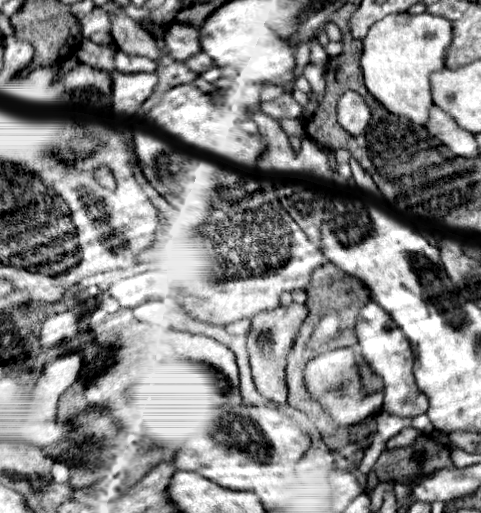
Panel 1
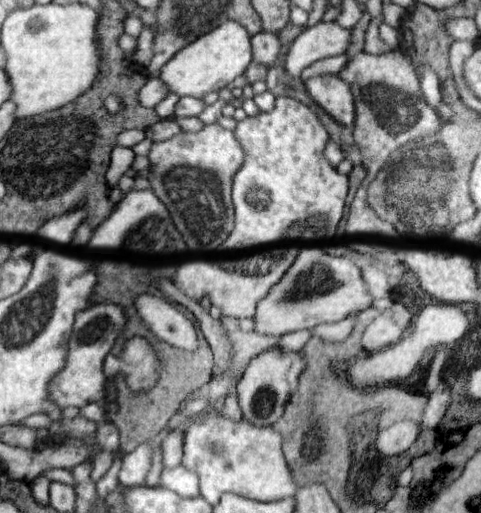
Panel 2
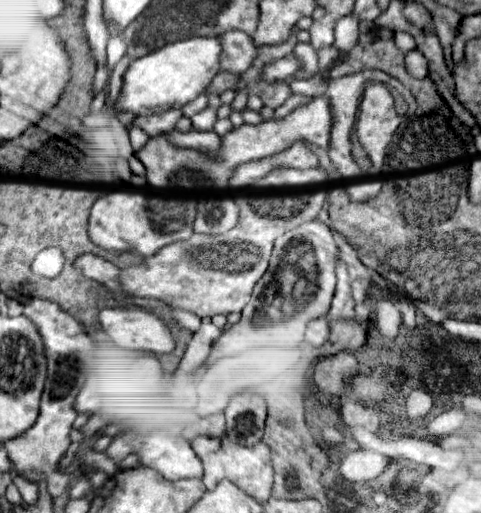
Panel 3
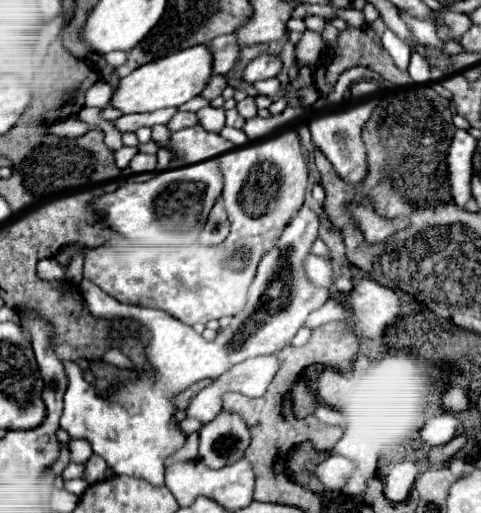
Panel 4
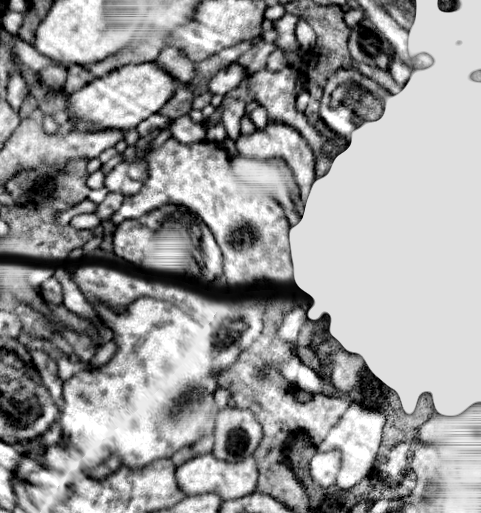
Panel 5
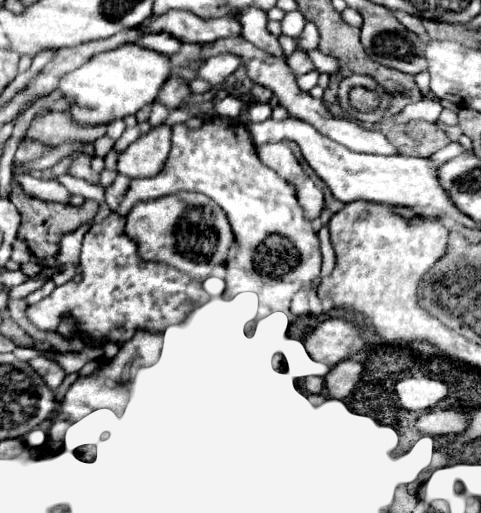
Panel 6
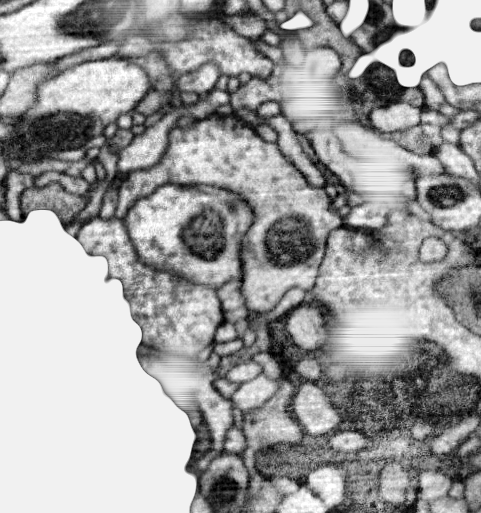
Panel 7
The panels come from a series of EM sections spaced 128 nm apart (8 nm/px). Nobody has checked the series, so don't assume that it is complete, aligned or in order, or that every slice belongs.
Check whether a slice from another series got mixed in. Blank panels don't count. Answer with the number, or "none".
none

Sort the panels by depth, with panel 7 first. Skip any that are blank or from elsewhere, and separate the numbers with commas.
7, 6, 5, 4, 3, 2, 1

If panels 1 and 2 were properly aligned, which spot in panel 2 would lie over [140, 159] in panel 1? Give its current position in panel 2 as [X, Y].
[350, 212]

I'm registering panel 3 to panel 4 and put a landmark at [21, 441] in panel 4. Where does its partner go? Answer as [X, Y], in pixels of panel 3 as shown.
[20, 454]

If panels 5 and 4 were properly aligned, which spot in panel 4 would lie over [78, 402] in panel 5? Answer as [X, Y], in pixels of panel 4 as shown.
[77, 399]

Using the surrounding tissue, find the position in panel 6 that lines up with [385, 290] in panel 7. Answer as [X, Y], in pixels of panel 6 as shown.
[387, 299]

